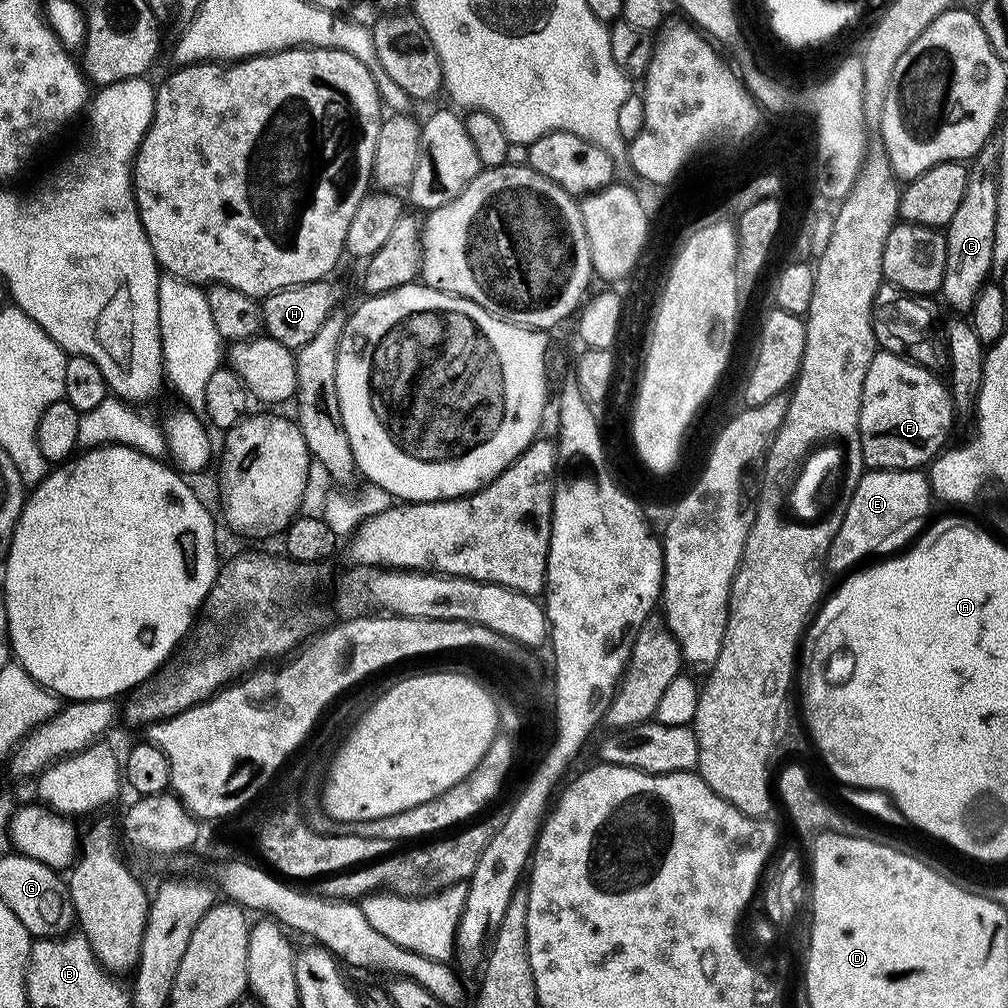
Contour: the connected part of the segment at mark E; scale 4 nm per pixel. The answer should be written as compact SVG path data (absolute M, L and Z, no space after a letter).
M873 468L865 471L864 477L854 488L850 506L846 506L842 526L838 526L836 536L830 542L827 571L847 573L855 569L859 560L878 551L895 532L900 532L907 524L922 519L931 510L932 504L934 505L932 487L923 471L914 468Z

